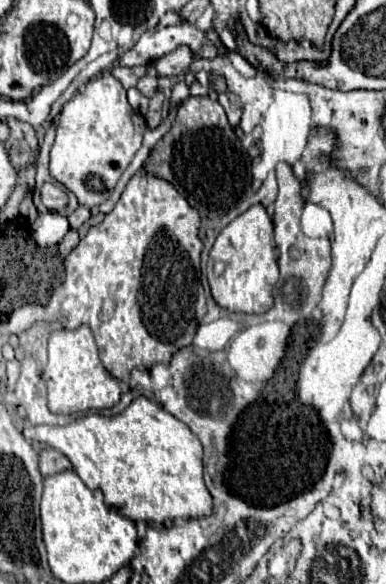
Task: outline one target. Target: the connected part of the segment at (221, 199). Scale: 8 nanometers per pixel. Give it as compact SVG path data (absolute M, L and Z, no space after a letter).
M189 97L183 101L177 121L173 123L171 131L155 145L145 161L145 169L173 183L175 189L199 209L201 217L209 221L215 219L213 223L235 209L251 183L247 173L247 155L235 131L231 129L223 107L219 101L209 97Z

